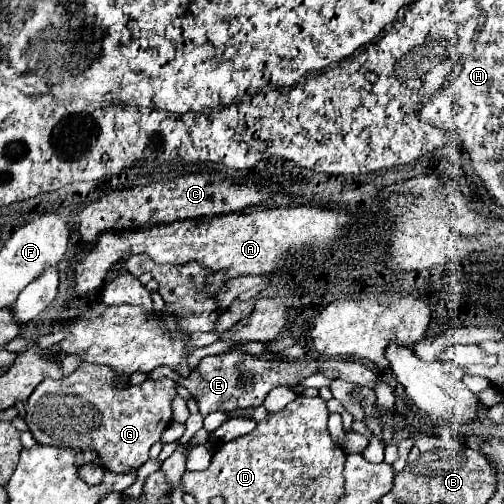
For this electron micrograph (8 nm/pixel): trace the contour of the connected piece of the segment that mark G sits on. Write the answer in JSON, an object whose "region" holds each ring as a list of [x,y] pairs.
{"region":[[[82,363],[72,375],[62,379],[42,381],[26,403],[26,423],[34,433],[34,439],[42,445],[54,447],[72,447],[72,449],[94,449],[102,465],[112,473],[122,473],[138,469],[146,459],[150,447],[160,441],[164,429],[172,421],[172,399],[178,395],[178,383],[172,379],[146,379],[144,385],[126,385],[120,387],[116,379],[122,379],[114,369],[94,363]]]}

